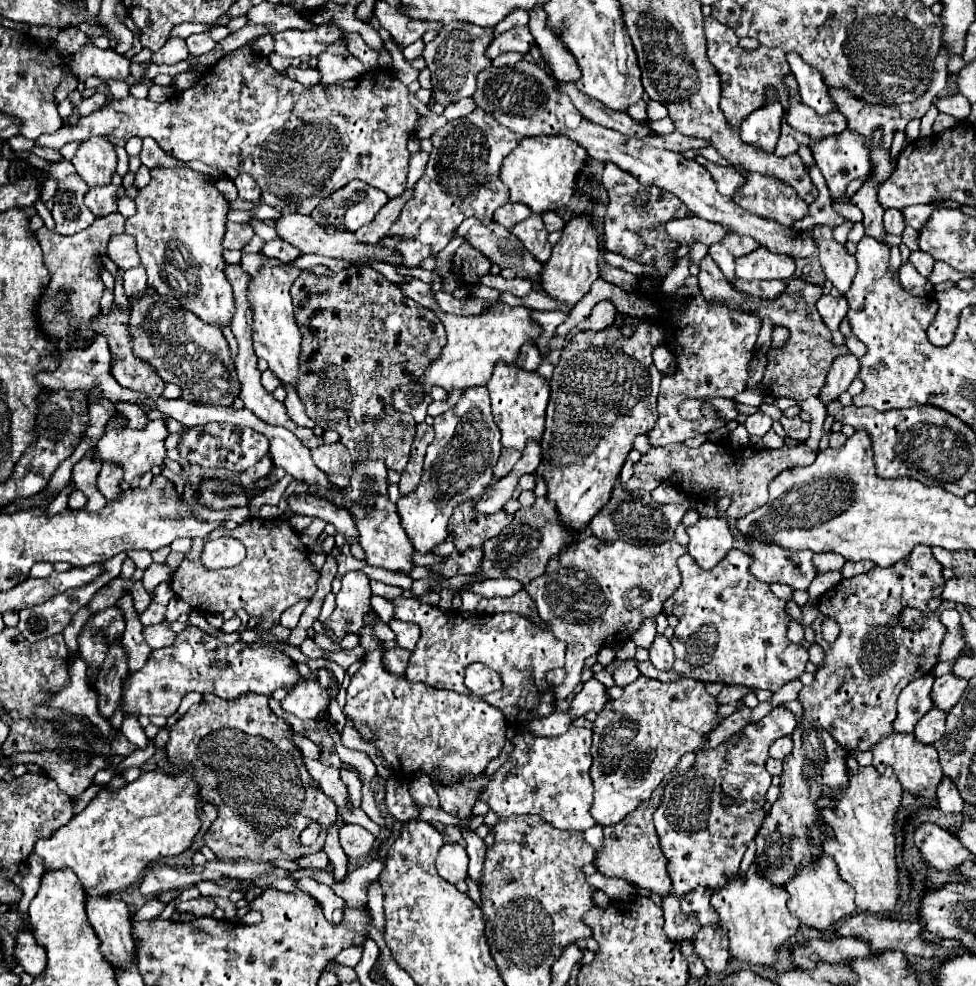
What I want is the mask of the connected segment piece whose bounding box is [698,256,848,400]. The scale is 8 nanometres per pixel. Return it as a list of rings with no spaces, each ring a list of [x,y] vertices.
[[[704,256],[698,264],[700,268],[700,290],[704,294],[706,300],[710,302],[726,302],[732,308],[742,308],[742,310],[750,310],[750,312],[758,312],[762,318],[770,318],[772,324],[776,326],[786,326],[790,330],[790,340],[782,350],[770,350],[768,354],[768,366],[764,372],[764,386],[770,394],[774,396],[786,396],[786,398],[796,398],[796,400],[806,400],[810,396],[818,396],[824,382],[826,382],[826,374],[828,368],[832,364],[832,360],[840,354],[848,354],[846,346],[834,346],[830,342],[830,330],[828,326],[822,322],[818,310],[816,310],[816,302],[822,296],[822,288],[810,282],[804,282],[800,278],[792,278],[788,280],[788,288],[786,292],[770,302],[770,300],[760,300],[760,298],[752,298],[746,296],[742,292],[736,292],[724,278],[724,274],[720,272],[720,268],[716,266],[716,262],[710,256]]]

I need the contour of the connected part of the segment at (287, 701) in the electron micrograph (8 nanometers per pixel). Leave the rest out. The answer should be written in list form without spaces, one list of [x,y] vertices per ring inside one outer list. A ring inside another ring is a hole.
[[[310,678],[298,682],[298,686],[294,686],[280,704],[286,712],[294,714],[296,718],[314,724],[318,714],[324,708],[328,708],[328,702],[330,702],[328,692],[320,686],[318,680]]]

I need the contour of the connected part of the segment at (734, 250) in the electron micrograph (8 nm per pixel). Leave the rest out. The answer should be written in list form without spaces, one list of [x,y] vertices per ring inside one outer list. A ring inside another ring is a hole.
[[[730,232],[724,240],[722,240],[722,244],[728,248],[728,252],[730,254],[734,254],[736,258],[738,256],[744,256],[744,254],[748,254],[748,252],[754,252],[754,248],[758,248],[758,242],[754,242],[752,238],[746,238],[746,236],[738,236],[738,234],[734,234],[734,232]]]

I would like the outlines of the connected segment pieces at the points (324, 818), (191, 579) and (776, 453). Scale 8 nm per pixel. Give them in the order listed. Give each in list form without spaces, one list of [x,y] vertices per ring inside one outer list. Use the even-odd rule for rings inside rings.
[[[204,694],[204,700],[202,700],[200,704],[194,704],[194,706],[170,728],[170,740],[168,740],[168,744],[166,744],[166,754],[168,754],[168,758],[170,758],[172,764],[176,764],[176,766],[188,766],[190,770],[194,770],[196,782],[198,782],[198,786],[200,786],[202,796],[204,796],[210,804],[216,804],[216,806],[218,806],[218,818],[216,818],[216,822],[210,826],[210,830],[208,830],[206,836],[204,836],[206,846],[208,846],[218,858],[234,858],[234,860],[238,860],[238,858],[248,858],[248,860],[252,860],[252,862],[270,862],[270,860],[276,860],[276,858],[296,860],[296,858],[300,858],[300,856],[304,856],[304,854],[314,854],[314,852],[322,850],[324,840],[326,840],[322,828],[328,828],[328,826],[336,820],[336,806],[334,806],[334,802],[332,802],[330,798],[326,798],[326,796],[322,794],[322,790],[316,790],[316,788],[310,786],[310,780],[312,780],[312,778],[310,778],[310,774],[306,772],[306,768],[304,768],[304,764],[302,764],[302,754],[300,754],[300,750],[298,750],[298,748],[294,746],[294,742],[292,742],[290,726],[284,722],[284,718],[276,716],[276,714],[270,710],[270,706],[268,706],[268,696],[244,694],[244,696],[238,696],[238,698],[234,698],[234,700],[220,700],[220,698],[214,696],[214,694]],[[312,822],[318,822],[318,824],[320,824],[320,834],[318,834],[318,840],[316,840],[312,846],[304,846],[304,844],[300,842],[300,834],[302,834],[302,830],[306,830]]]
[[[252,518],[240,524],[234,530],[218,528],[214,534],[204,538],[196,537],[192,540],[190,552],[186,552],[182,564],[172,576],[172,590],[178,598],[182,598],[192,608],[198,608],[202,612],[210,614],[222,614],[226,610],[246,610],[248,616],[258,616],[262,622],[258,628],[262,630],[260,636],[268,638],[272,644],[280,646],[268,632],[268,628],[276,626],[280,622],[280,614],[300,602],[302,598],[312,598],[316,592],[318,574],[312,570],[312,564],[308,560],[308,550],[300,542],[300,536],[292,530],[288,520],[262,520]],[[216,536],[232,536],[240,540],[246,546],[246,558],[242,564],[234,568],[220,568],[220,570],[208,570],[202,566],[200,556],[205,543],[215,539]]]
[[[704,442],[698,448],[688,448],[686,444],[670,444],[670,446],[660,446],[652,448],[642,460],[634,466],[634,472],[638,474],[652,474],[662,480],[674,480],[684,493],[696,494],[708,500],[718,500],[726,494],[730,494],[734,500],[726,514],[734,520],[746,516],[748,512],[764,506],[768,502],[768,484],[772,478],[776,478],[780,472],[794,468],[794,466],[808,466],[816,458],[814,450],[804,446],[788,448],[782,446],[778,450],[750,450],[744,448],[740,456],[732,456],[726,446],[714,444],[714,442]]]

